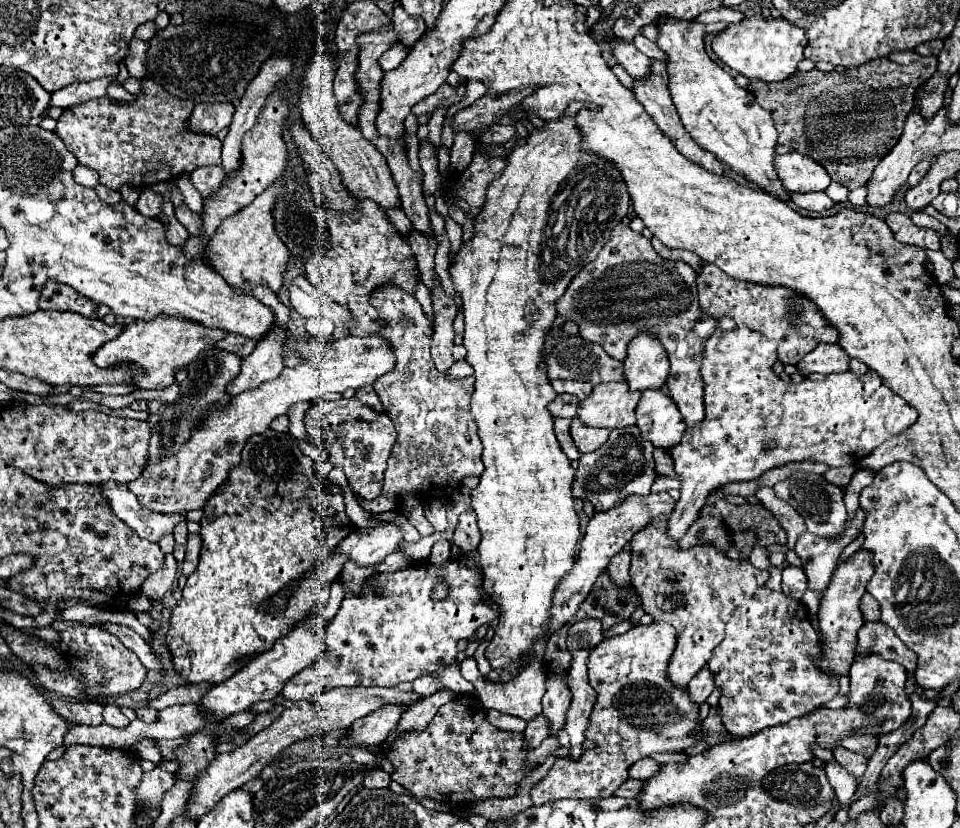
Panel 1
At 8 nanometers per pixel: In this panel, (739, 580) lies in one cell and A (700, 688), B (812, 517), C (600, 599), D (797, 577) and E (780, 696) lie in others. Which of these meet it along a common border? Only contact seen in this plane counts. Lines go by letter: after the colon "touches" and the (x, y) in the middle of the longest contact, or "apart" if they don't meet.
A: touches (694, 676)
B: apart
C: touches (637, 593)
D: apart
E: touches (733, 613)

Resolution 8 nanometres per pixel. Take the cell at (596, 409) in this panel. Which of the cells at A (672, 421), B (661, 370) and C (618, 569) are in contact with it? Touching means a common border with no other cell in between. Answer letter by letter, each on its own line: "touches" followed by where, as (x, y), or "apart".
A: touches (635, 409)
B: touches (631, 389)
C: apart

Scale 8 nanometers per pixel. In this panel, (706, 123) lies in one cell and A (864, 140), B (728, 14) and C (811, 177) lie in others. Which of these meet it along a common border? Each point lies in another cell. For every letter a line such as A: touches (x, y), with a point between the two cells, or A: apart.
A: touches (770, 115)
B: touches (700, 22)
C: touches (779, 177)

